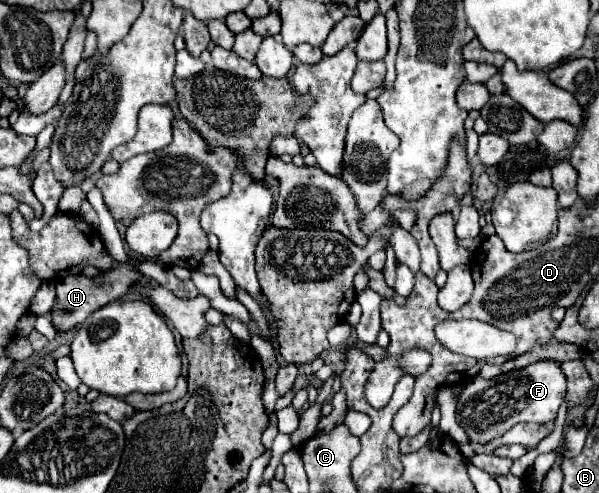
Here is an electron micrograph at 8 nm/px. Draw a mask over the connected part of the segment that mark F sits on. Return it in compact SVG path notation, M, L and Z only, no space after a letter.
M540 360L526 368L512 370L490 380L474 376L472 380L468 380L458 398L456 420L470 436L472 446L486 444L492 438L502 436L518 422L546 424L548 420L554 420L560 404L566 398L566 384L566 376L560 364L554 360Z

